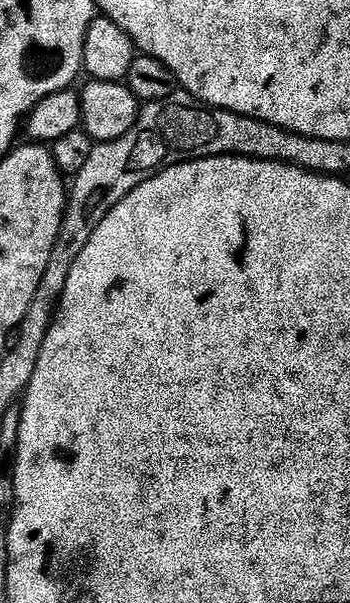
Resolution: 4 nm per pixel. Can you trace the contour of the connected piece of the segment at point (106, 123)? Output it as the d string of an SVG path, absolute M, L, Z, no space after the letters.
M140 55L131 64L130 80L131 88L140 96L140 100L126 88L126 83L117 80L92 79L90 82L87 82L91 84L87 84L84 88L81 88L81 99L83 101L83 118L81 124L95 142L116 140L125 134L129 134L129 130L133 130L133 126L139 120L141 101L166 101L168 98L174 97L171 95L174 94L175 88L178 89L180 87L178 78L172 72L168 72L165 65L144 55Z

